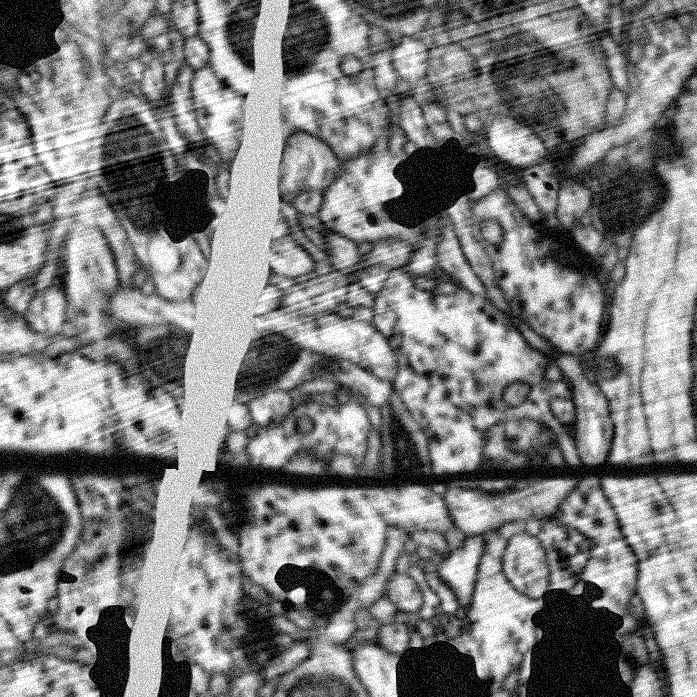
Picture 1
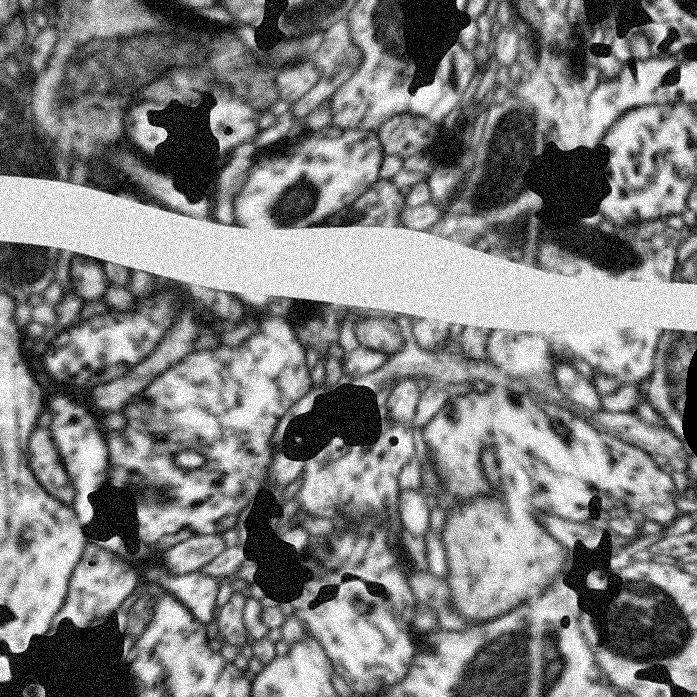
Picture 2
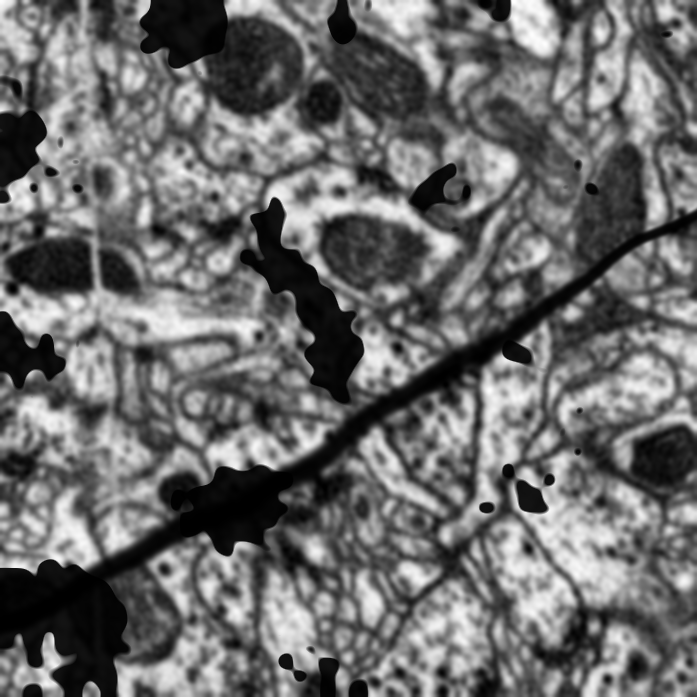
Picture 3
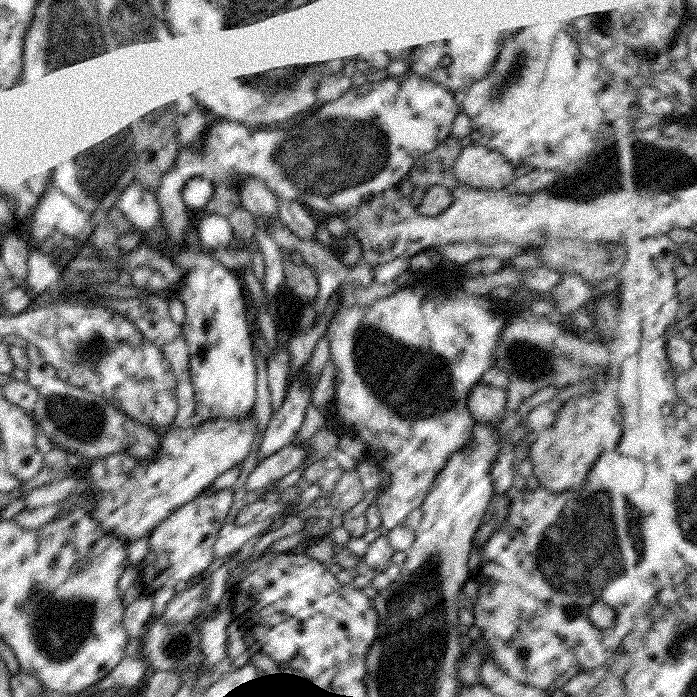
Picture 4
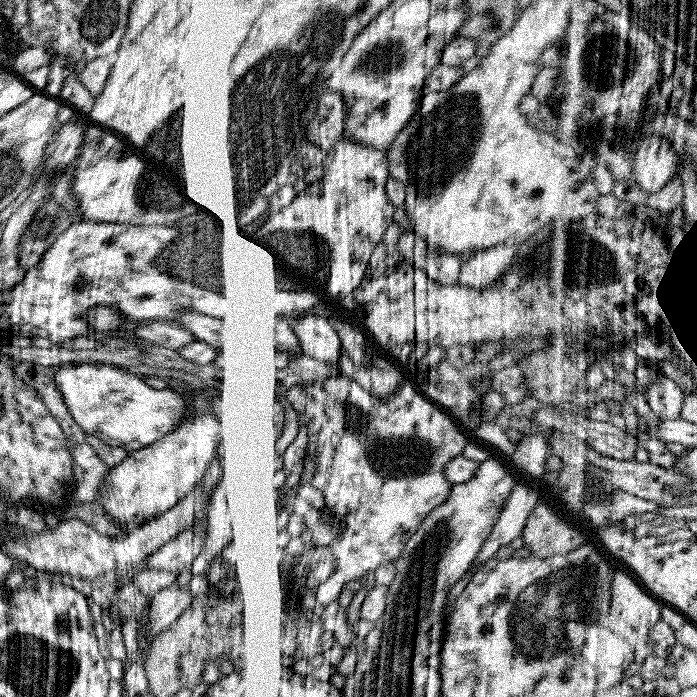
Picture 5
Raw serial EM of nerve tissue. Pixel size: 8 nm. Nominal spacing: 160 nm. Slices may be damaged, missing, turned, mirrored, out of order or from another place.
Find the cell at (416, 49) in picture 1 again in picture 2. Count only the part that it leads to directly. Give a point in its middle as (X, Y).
(295, 82)

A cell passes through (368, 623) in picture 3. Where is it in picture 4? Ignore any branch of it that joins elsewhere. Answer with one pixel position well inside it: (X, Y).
(401, 383)

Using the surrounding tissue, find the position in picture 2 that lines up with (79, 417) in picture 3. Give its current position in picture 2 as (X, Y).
(535, 431)

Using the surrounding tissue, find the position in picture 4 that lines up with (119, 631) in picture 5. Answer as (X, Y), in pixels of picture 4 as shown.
(161, 554)

